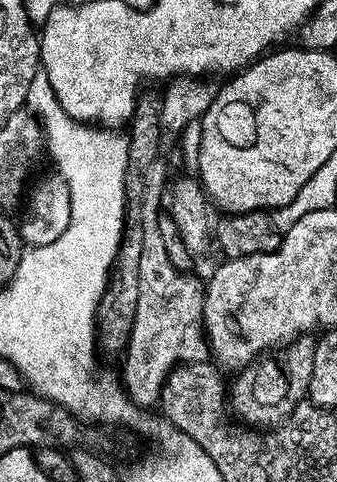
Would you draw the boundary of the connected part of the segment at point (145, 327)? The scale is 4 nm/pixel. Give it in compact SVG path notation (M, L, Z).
M162 161L153 164L145 187L141 224L144 226L144 248L141 251L140 291L138 293L136 318L125 349L121 382L129 391L136 406L155 406L163 381L171 369L182 363L204 362L210 355L210 347L203 331L204 281L194 273L183 273L170 263L164 241L158 232L161 213L159 201L164 201L168 185L167 170Z

